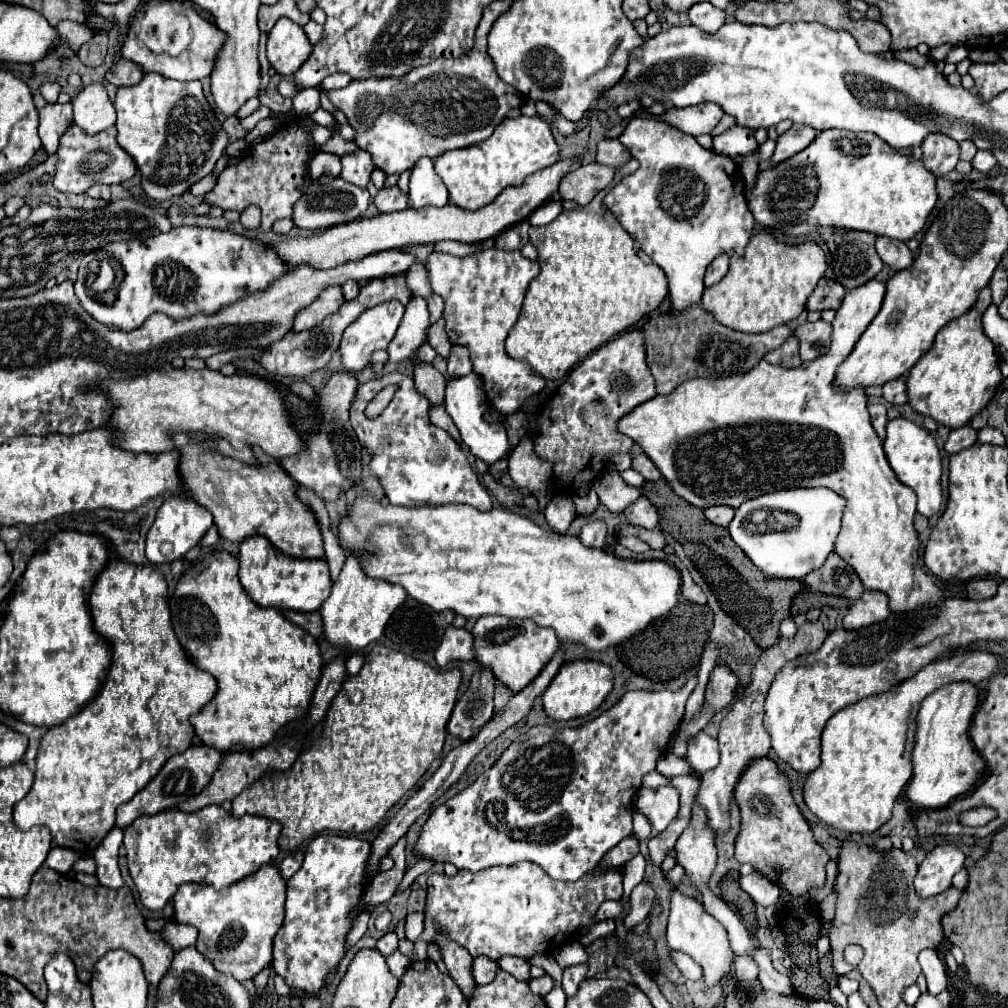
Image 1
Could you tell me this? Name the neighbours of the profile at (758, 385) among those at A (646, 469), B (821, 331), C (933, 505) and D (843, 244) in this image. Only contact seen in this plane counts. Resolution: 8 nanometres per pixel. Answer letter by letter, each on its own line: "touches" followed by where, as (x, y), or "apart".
A: touches (653, 463)
B: touches (825, 350)
C: touches (898, 478)
D: touches (860, 285)

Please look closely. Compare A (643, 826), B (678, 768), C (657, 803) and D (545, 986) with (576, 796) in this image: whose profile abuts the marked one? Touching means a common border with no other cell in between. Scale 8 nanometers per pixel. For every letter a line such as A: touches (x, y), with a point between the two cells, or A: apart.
A: touches (633, 822)
B: touches (658, 759)
C: touches (634, 797)
D: apart

